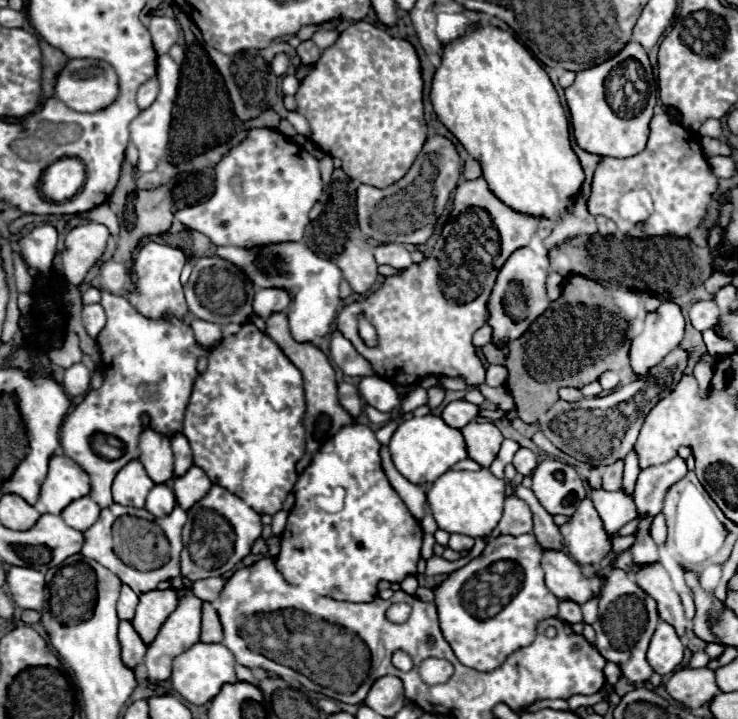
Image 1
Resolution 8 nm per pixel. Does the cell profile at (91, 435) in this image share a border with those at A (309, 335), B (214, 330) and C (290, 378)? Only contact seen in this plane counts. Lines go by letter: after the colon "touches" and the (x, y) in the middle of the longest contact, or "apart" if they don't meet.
A: apart
B: touches (195, 339)
C: touches (188, 401)

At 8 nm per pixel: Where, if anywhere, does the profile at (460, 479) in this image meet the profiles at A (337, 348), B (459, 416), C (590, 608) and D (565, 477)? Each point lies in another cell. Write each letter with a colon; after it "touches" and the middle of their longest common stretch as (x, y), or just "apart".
A: apart
B: apart
C: apart
D: apart

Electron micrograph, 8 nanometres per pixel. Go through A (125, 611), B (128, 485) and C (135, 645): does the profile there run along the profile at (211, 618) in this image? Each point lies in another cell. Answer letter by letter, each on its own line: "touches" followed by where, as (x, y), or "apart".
A: apart
B: apart
C: apart

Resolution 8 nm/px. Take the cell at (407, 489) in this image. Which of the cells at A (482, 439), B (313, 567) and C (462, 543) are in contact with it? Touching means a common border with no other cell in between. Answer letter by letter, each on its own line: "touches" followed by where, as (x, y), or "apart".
A: apart
B: touches (395, 489)
C: apart

